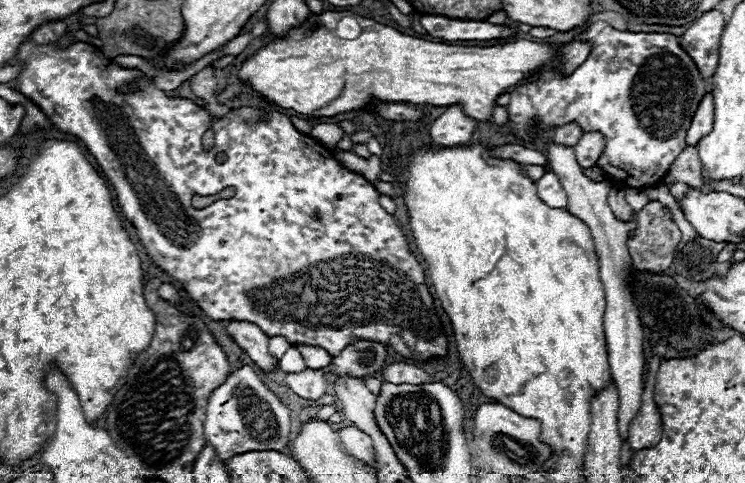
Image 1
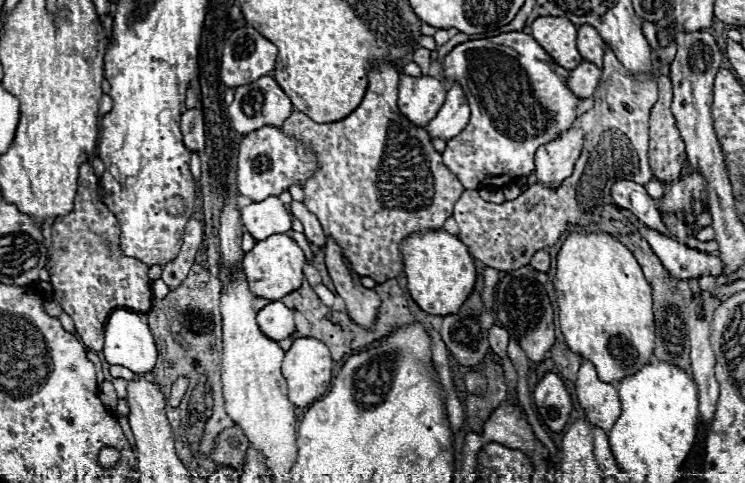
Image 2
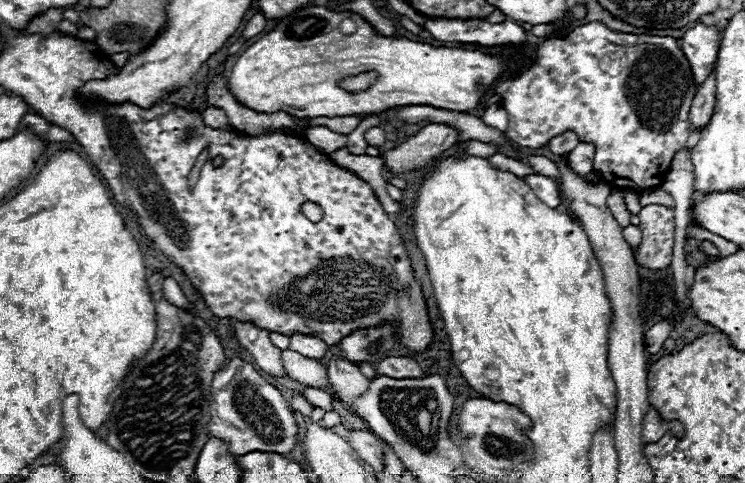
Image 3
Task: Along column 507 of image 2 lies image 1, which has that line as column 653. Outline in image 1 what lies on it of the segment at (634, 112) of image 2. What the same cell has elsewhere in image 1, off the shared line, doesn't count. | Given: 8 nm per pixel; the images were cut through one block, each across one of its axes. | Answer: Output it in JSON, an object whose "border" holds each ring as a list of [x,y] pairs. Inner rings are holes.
{"border":[[[648,202],[638,214],[634,214],[632,220],[638,224],[634,230],[634,238],[628,240],[628,252],[634,260],[634,266],[650,272],[662,272],[670,268],[676,254],[676,246],[680,242],[680,230],[672,218],[672,212],[660,202]]]}

